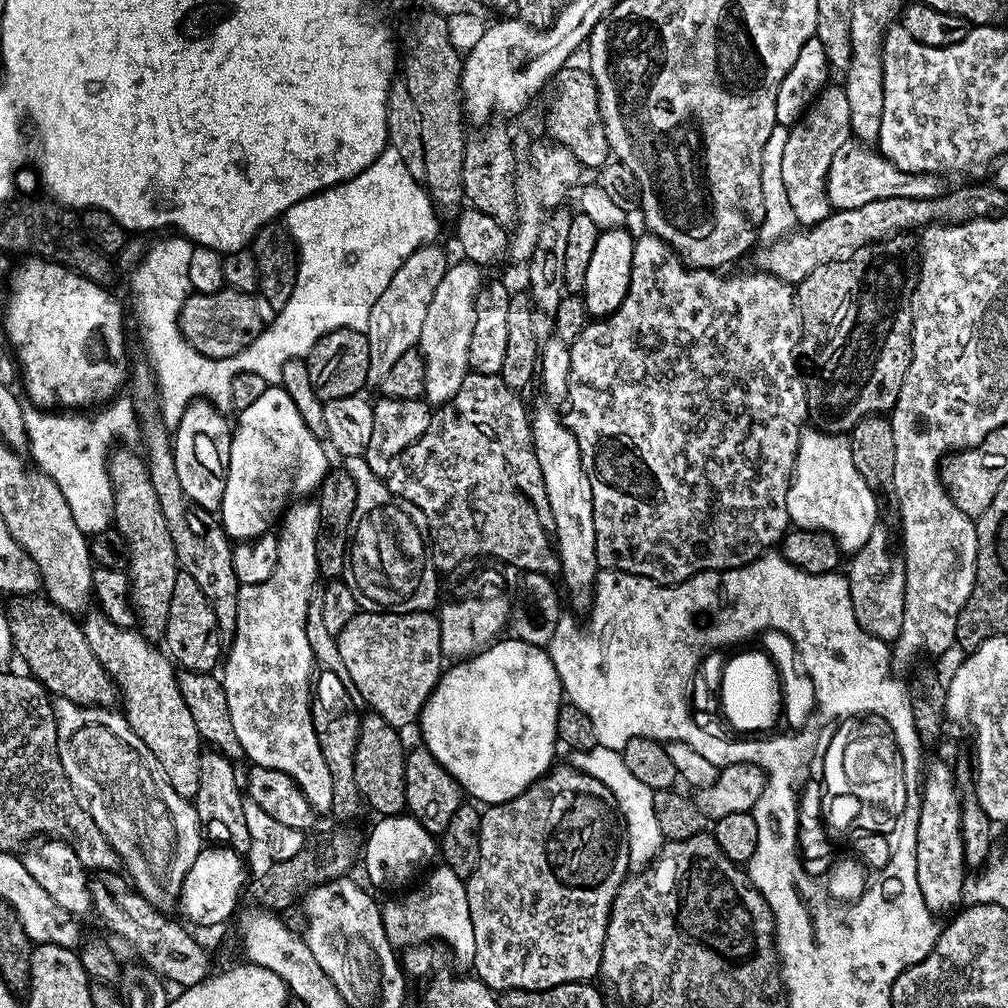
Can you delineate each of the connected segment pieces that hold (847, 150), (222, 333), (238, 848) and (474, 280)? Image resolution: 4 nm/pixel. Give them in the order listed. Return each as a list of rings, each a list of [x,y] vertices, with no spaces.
[[[849,142],[834,154],[828,171],[828,203],[833,209],[861,208],[866,202],[878,202],[882,198],[922,198],[933,199],[941,195],[940,176],[928,172],[907,172],[894,162],[890,162],[875,147],[863,148],[860,144]]]
[[[221,290],[215,294],[214,298],[197,299],[196,308],[192,308],[191,303],[186,303],[180,311],[181,325],[185,327],[183,334],[194,350],[198,350],[202,355],[209,356],[210,359],[225,359],[228,356],[236,356],[258,334],[262,331],[262,324],[259,324],[260,316],[256,313],[255,295],[247,292],[233,292],[231,290]]]
[[[204,750],[200,754],[200,765],[198,766],[198,794],[194,797],[196,805],[196,817],[200,823],[200,830],[205,841],[221,848],[233,848],[235,852],[247,853],[247,848],[253,847],[252,835],[246,826],[246,810],[244,802],[245,793],[242,791],[242,784],[236,781],[237,765],[221,752],[215,750]]]
[[[467,262],[453,263],[446,270],[434,298],[430,298],[430,310],[426,310],[426,322],[422,322],[422,334],[418,351],[425,366],[423,399],[432,406],[443,406],[458,394],[458,386],[470,371],[470,338],[474,335],[476,296],[482,287],[481,265]]]

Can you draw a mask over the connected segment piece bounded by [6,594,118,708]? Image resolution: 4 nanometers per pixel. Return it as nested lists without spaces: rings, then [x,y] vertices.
[[[33,594],[13,596],[6,609],[15,655],[22,658],[29,675],[35,677],[51,695],[84,707],[111,707],[118,689],[108,671],[97,660],[86,642],[83,627],[71,614],[52,601]]]

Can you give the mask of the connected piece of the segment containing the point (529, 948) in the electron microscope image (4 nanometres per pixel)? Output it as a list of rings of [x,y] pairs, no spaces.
[[[565,766],[553,767],[551,771],[535,780],[525,792],[510,798],[501,804],[489,804],[480,814],[480,845],[478,846],[478,862],[474,866],[474,874],[466,878],[466,902],[470,906],[470,922],[474,926],[474,946],[476,953],[471,967],[477,980],[481,980],[487,988],[497,994],[514,990],[546,990],[563,984],[583,984],[592,982],[600,976],[602,962],[602,946],[606,938],[606,926],[612,913],[612,903],[618,890],[629,875],[628,841],[624,835],[622,817],[616,806],[614,794],[598,778],[577,768]]]

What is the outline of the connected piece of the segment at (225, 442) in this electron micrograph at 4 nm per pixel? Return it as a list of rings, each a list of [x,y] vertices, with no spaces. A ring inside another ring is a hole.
[[[200,398],[180,413],[180,425],[174,428],[174,466],[178,466],[178,482],[182,482],[182,490],[195,504],[208,512],[215,513],[222,502],[222,494],[226,490],[226,461],[230,458],[233,429],[230,420],[220,413],[215,403]]]

